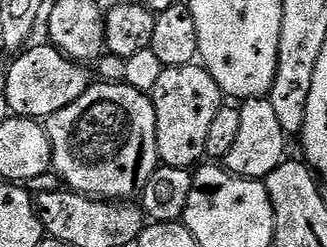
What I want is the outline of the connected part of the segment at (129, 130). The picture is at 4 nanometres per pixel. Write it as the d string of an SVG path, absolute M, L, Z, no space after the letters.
M93 82L92 86L66 109L58 109L46 121L50 145L53 149L51 170L60 174L65 188L94 199L132 201L144 190L146 181L161 166L156 136L156 114L151 98L128 83Z

